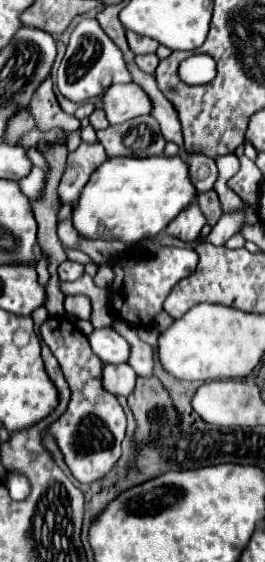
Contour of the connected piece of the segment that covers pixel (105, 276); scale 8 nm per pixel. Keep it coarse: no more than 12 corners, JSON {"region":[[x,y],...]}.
{"region":[[101,265],[95,275],[97,287],[107,287],[113,279],[109,265]]}

